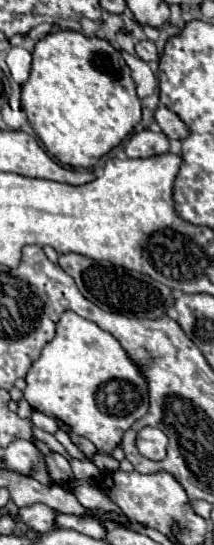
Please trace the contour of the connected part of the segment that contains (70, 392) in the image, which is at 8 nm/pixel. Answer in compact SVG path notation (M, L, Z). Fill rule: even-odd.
M67 310L61 316L57 324L57 336L43 348L39 360L27 372L25 382L27 388L23 390L23 396L33 410L55 418L61 428L69 426L69 430L91 440L97 446L97 450L105 454L111 454L111 450L119 446L123 432L129 430L133 422L137 422L149 410L147 384L139 374L137 366L131 362L127 352L117 342L117 338L101 330L95 322L81 318L71 310Z

